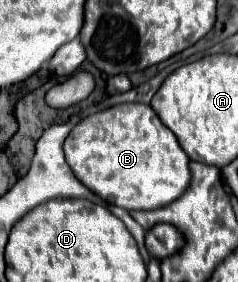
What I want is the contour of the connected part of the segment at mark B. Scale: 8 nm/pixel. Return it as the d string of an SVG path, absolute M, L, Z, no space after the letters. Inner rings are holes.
M118 104L84 118L64 142L74 176L108 204L126 210L158 210L178 200L190 186L190 158L146 104Z

